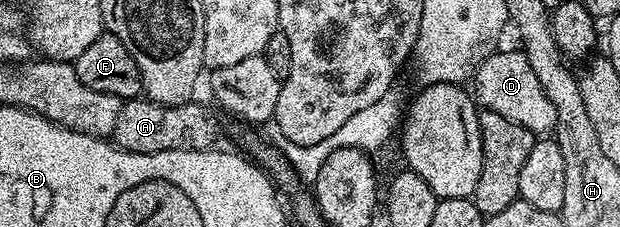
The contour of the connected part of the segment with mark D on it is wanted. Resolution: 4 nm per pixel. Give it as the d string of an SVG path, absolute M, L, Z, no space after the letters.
M522 50L499 51L487 60L482 60L474 72L474 83L473 98L482 110L501 113L501 117L513 121L513 125L529 129L536 137L554 132L557 112L553 109L553 101L545 97L545 89L541 89L541 81L537 81Z

